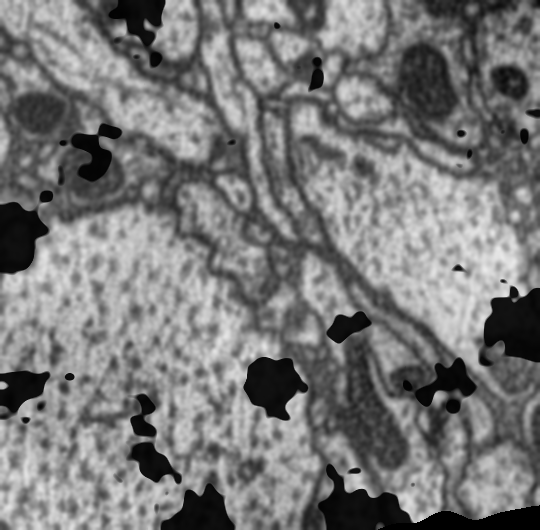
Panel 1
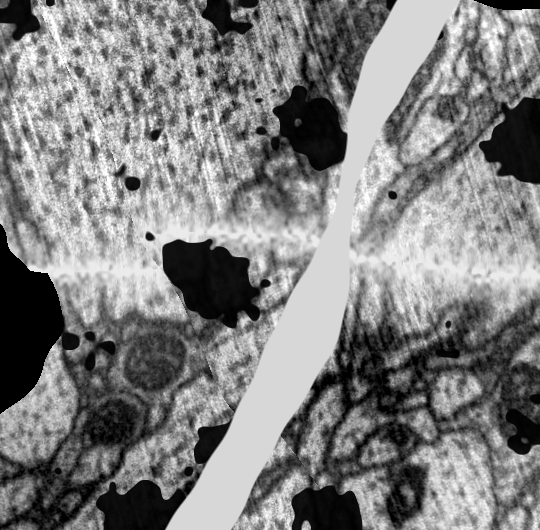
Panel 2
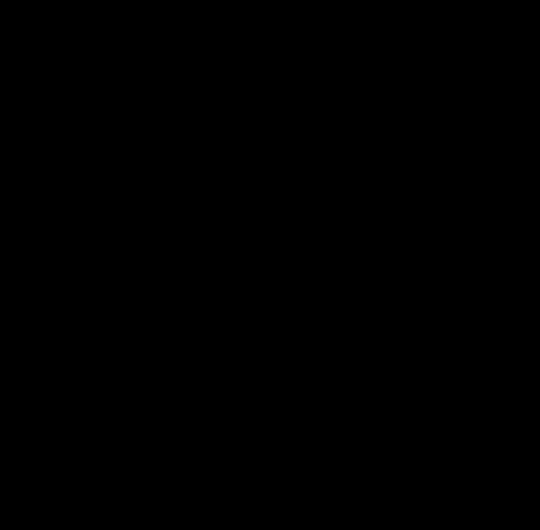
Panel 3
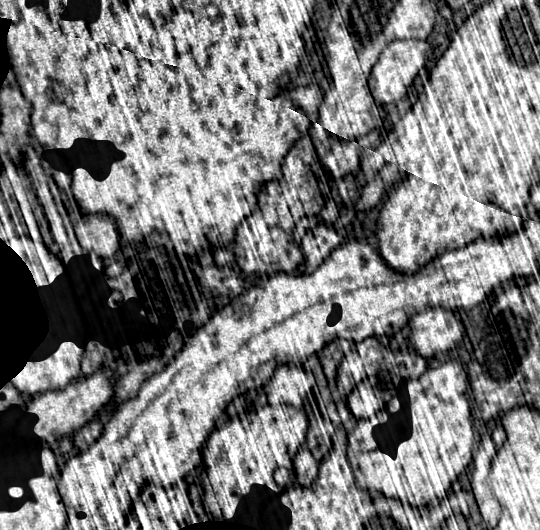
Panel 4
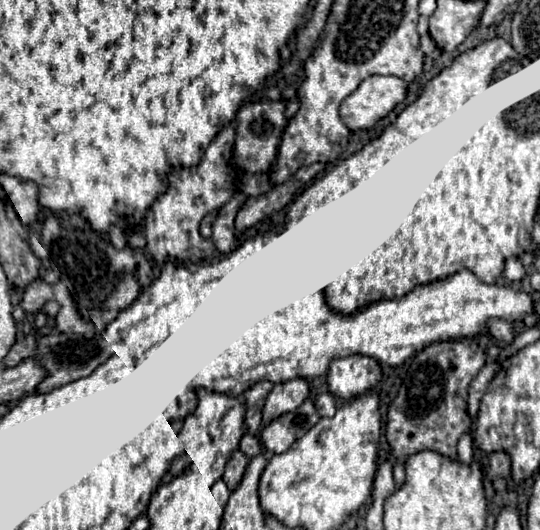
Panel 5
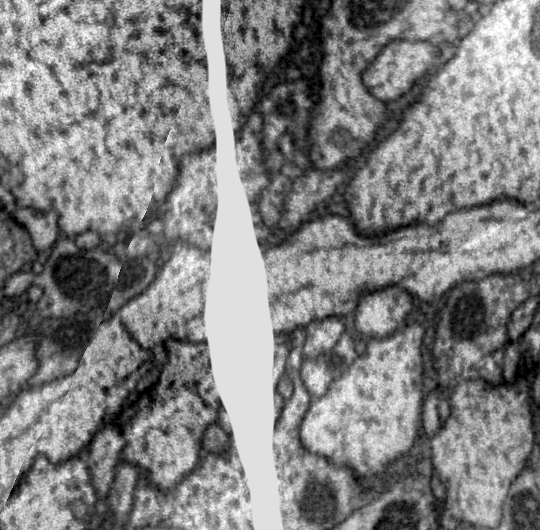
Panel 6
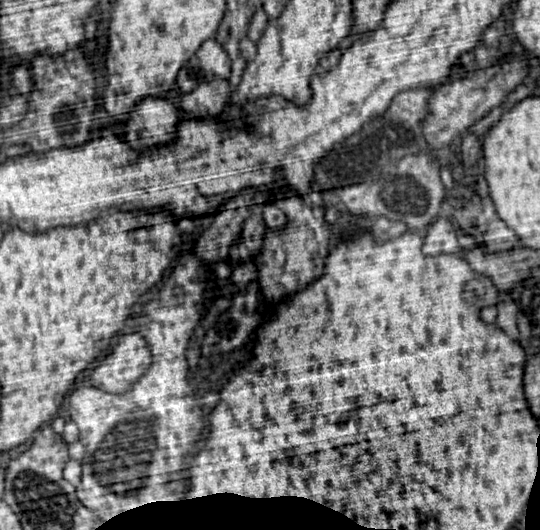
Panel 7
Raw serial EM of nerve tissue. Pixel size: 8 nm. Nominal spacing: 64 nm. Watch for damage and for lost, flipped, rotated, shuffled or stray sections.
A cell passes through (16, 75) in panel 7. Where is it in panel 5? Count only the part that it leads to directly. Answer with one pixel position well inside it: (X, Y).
(465, 449)

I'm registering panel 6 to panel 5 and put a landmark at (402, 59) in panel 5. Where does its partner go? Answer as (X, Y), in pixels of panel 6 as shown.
(430, 19)

